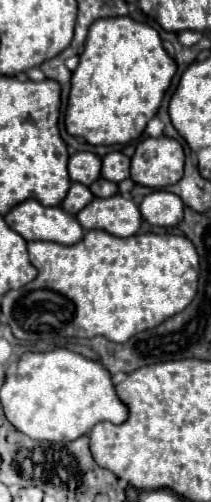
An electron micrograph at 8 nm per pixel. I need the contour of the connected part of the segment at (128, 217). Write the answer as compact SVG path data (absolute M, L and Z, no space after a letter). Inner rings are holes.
M119 194L111 198L95 198L79 214L79 224L85 230L105 230L113 236L133 236L141 226L139 206Z

